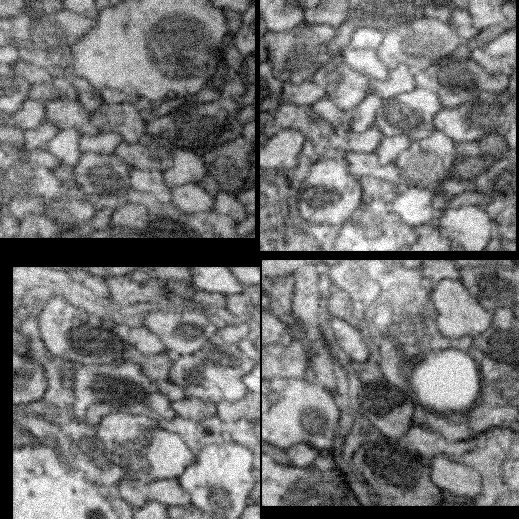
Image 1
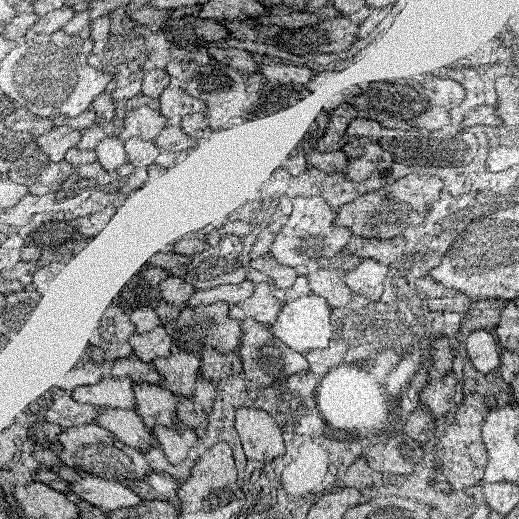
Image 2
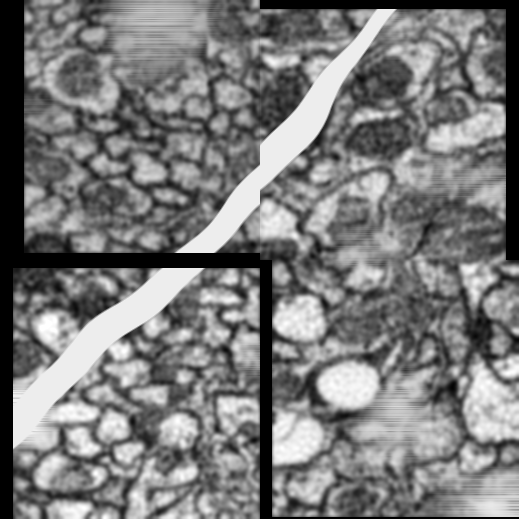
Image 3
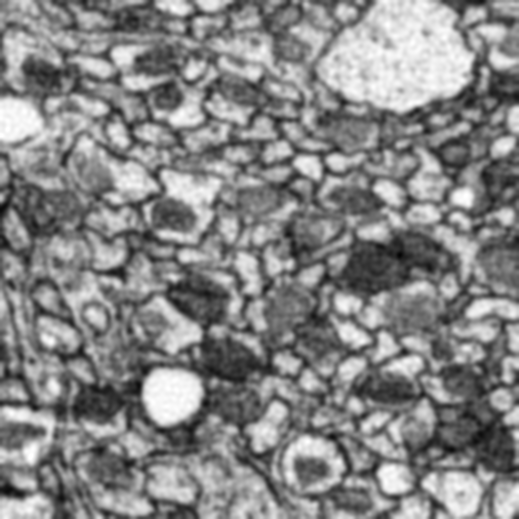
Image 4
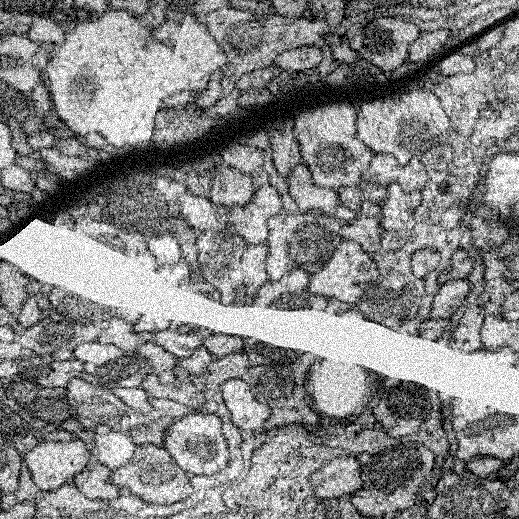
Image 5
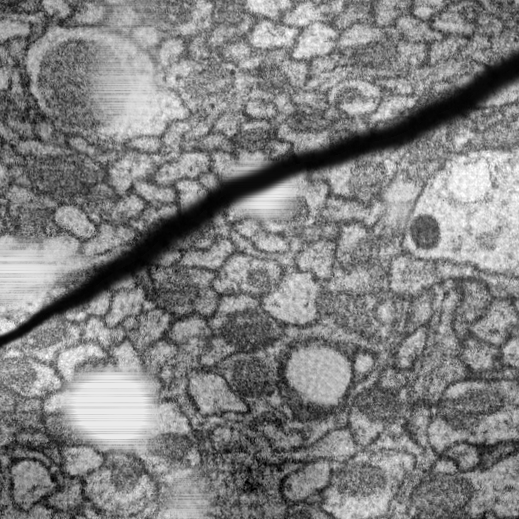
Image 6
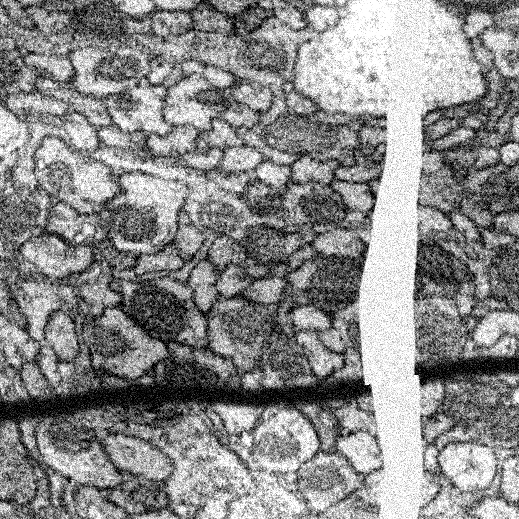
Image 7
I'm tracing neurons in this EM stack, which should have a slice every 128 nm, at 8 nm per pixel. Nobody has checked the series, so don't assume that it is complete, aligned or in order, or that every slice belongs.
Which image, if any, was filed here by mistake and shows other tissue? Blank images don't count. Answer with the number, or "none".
none

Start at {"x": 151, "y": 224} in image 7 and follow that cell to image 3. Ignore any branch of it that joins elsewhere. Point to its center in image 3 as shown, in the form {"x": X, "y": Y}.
{"x": 272, "y": 242}

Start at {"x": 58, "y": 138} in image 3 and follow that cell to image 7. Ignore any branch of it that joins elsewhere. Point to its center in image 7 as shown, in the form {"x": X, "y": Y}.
{"x": 304, "y": 135}

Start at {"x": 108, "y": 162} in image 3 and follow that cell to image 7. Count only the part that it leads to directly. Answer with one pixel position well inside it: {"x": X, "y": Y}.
{"x": 303, "y": 171}

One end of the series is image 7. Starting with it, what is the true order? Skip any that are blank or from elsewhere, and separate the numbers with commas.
7, 4, 5, 1, 6, 2, 3

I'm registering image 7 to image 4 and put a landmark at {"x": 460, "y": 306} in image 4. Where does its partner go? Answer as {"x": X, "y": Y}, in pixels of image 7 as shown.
{"x": 488, "y": 328}

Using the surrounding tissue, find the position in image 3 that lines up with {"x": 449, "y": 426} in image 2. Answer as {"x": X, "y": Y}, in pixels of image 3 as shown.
{"x": 434, "y": 398}

